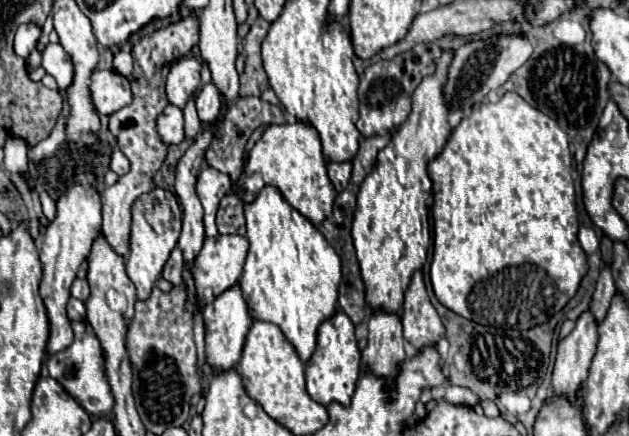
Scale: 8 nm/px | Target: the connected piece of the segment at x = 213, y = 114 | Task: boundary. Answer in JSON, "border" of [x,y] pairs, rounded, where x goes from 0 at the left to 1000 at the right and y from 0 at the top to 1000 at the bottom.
{"border":[[[331,190],[321,204],[321,213],[312,227],[312,245],[315,245],[315,268],[324,287],[334,287],[337,278],[343,278],[343,268],[350,264],[350,227],[340,190]]]}

